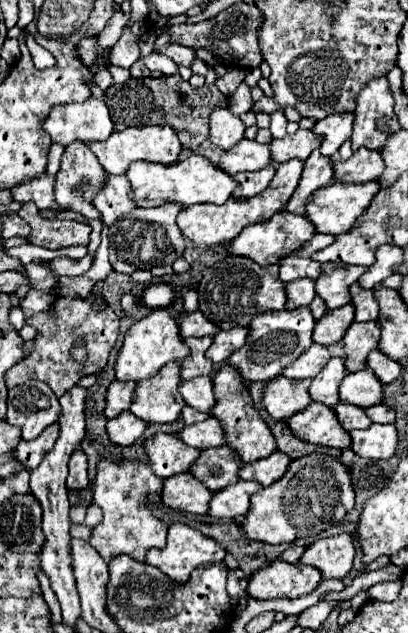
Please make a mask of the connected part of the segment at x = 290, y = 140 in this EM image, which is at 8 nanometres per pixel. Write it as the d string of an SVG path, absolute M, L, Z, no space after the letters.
M298 130L296 134L286 134L280 140L272 140L270 152L276 162L288 162L292 158L306 160L314 148L322 144L322 136L316 136L312 130Z

